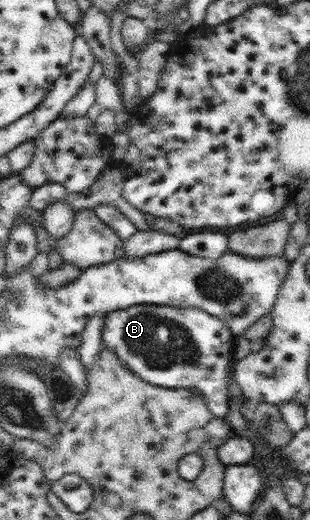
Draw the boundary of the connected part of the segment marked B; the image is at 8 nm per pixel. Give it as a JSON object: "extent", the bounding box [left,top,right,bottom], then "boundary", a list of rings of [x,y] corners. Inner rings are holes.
{"extent":[102,304,234,418],"boundary":[[[137,304],[128,309],[105,314],[102,343],[116,353],[130,371],[137,373],[144,381],[155,386],[169,388],[190,388],[197,391],[216,417],[224,418],[230,403],[229,372],[233,365],[234,336],[230,327],[220,318],[214,317],[197,307],[182,309],[168,305]]]}

